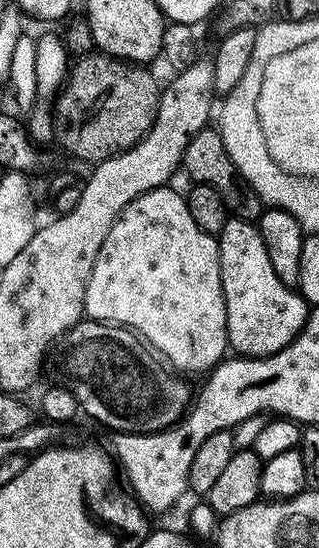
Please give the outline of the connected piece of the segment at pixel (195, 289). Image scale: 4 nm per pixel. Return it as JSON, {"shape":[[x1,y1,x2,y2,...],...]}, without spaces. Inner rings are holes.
{"shape":[[165,185,148,192,132,200,132,204,120,212,116,224,112,224,112,232,108,232,108,236,104,236,104,244,100,244,96,264,86,285,84,314,95,322,108,322,133,330,163,359,166,357,179,370,175,370,179,375,205,375,228,354,218,239,198,227,196,220,192,220,192,212,188,212,185,197,170,189]]}

